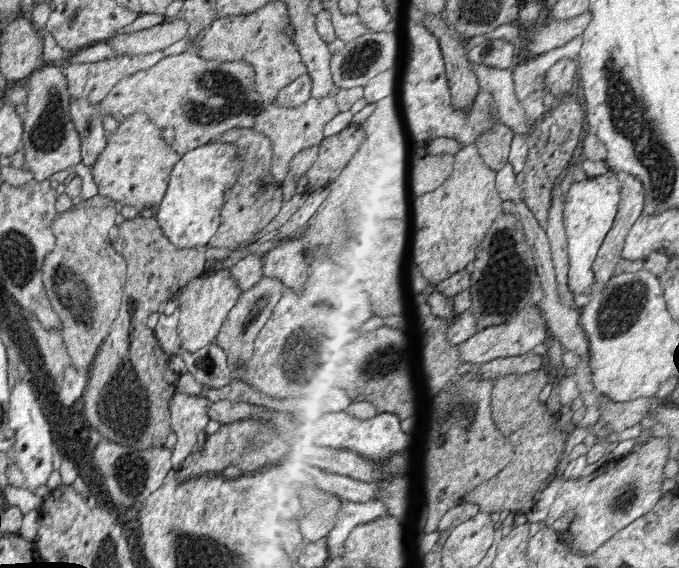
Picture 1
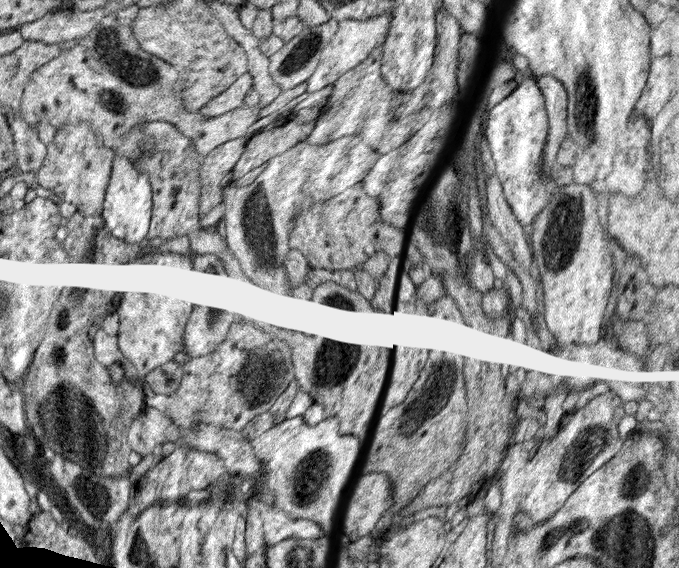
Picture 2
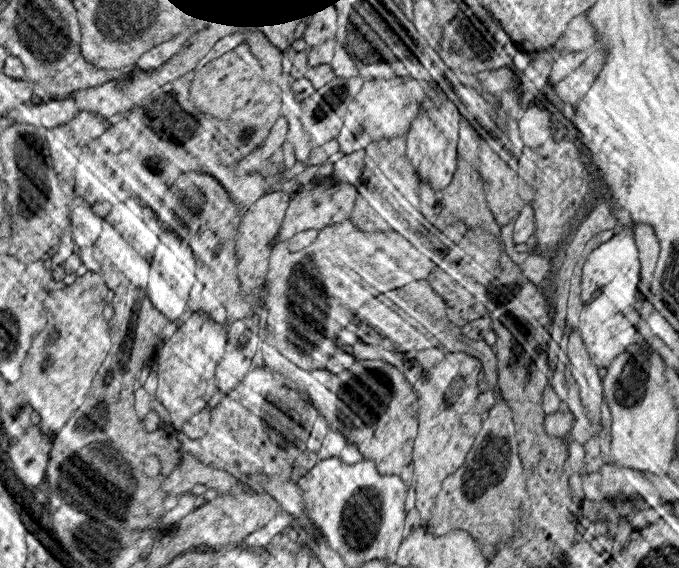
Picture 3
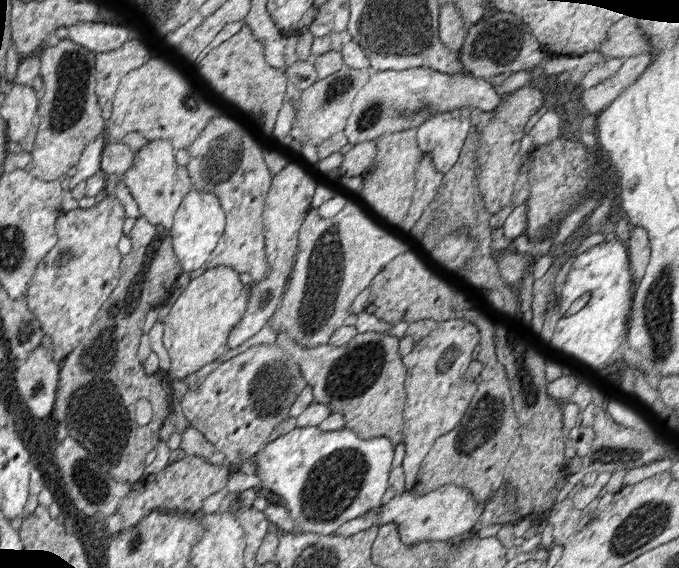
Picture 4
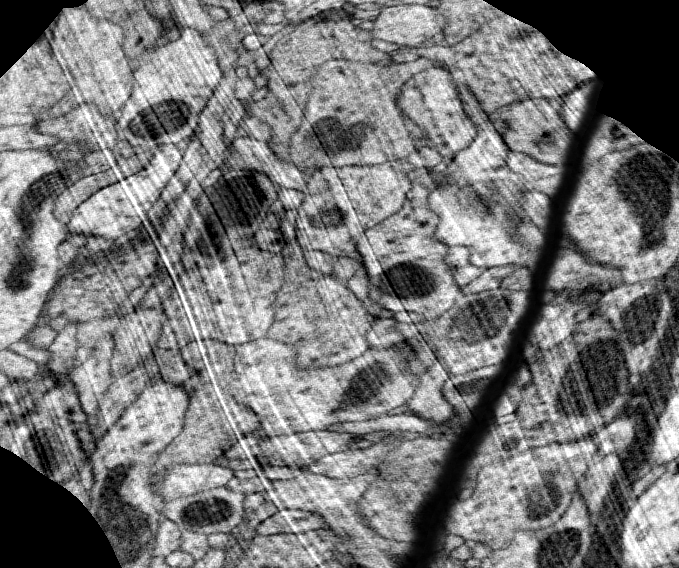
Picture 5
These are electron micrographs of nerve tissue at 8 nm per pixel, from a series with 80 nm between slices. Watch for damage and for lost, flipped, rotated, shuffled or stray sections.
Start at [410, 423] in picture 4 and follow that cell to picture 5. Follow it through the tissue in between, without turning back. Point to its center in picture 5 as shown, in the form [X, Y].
[361, 197]

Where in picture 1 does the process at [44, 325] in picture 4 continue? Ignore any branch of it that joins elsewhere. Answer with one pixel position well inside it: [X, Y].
[83, 283]

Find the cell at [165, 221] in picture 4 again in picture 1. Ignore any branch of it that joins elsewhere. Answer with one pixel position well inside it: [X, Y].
[132, 172]

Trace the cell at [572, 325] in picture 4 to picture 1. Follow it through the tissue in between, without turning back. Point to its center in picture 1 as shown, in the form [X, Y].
[588, 207]

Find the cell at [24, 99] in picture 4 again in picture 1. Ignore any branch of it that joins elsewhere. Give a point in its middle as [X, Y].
[5, 133]

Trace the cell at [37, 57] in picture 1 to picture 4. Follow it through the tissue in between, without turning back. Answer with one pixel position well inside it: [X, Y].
[31, 22]

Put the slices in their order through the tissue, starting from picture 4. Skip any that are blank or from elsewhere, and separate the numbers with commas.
4, 3, 2, 5, 1

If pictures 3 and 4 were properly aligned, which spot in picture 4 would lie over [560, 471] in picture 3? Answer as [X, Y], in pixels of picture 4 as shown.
[560, 427]

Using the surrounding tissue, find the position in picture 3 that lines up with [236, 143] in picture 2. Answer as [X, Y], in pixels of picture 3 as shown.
[283, 195]

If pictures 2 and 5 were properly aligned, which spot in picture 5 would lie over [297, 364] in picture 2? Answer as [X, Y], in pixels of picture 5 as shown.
[452, 307]

